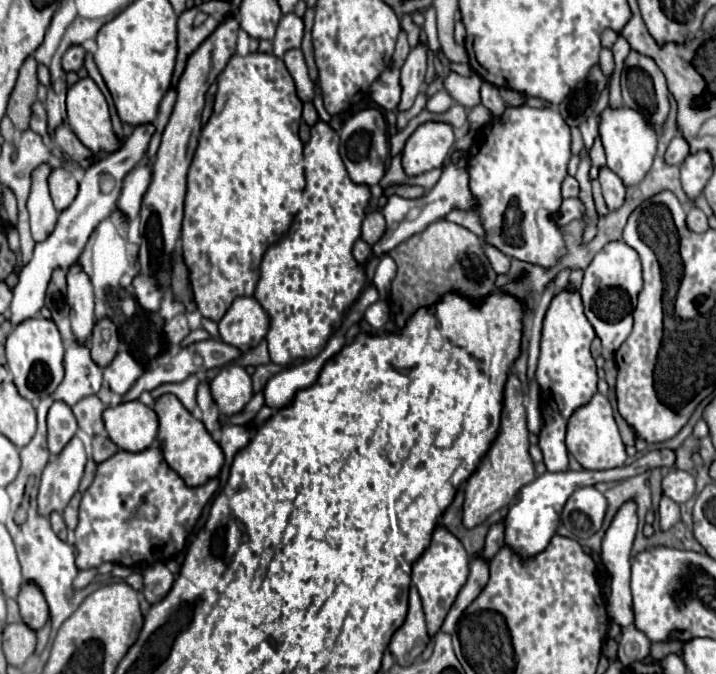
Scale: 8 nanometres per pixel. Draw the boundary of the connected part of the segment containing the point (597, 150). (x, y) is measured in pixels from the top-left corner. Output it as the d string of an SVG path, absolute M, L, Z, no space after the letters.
M595 138L591 150L589 150L589 158L591 158L591 170L589 170L589 178L597 180L597 172L605 166L605 150L601 148L601 138Z

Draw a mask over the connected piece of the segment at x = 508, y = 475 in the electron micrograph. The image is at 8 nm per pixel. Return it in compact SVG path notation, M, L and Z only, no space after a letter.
M509 374L505 386L505 402L503 402L503 418L499 434L485 454L483 462L475 470L475 474L465 482L465 504L463 504L463 526L475 528L483 524L491 514L501 508L507 508L513 502L517 492L535 480L535 466L529 456L529 430L525 420L525 406L523 406L523 392L521 384L515 374Z

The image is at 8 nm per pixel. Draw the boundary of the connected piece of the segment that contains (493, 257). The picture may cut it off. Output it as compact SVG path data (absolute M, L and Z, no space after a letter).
M485 240L481 242L481 246L483 246L485 256L489 258L493 270L495 270L497 274L507 272L507 268L509 268L509 256L505 256L503 252L497 252L497 248L493 248L493 244L485 244Z

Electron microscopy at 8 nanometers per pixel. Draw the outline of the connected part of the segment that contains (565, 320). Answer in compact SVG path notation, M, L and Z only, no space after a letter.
M563 288L559 294L553 296L543 320L541 356L535 374L537 384L541 388L541 414L543 414L539 448L543 452L543 462L549 472L565 472L569 468L569 452L565 446L569 416L573 416L577 408L585 406L597 392L597 368L589 350L593 338L595 332L583 312L581 294L577 290Z

